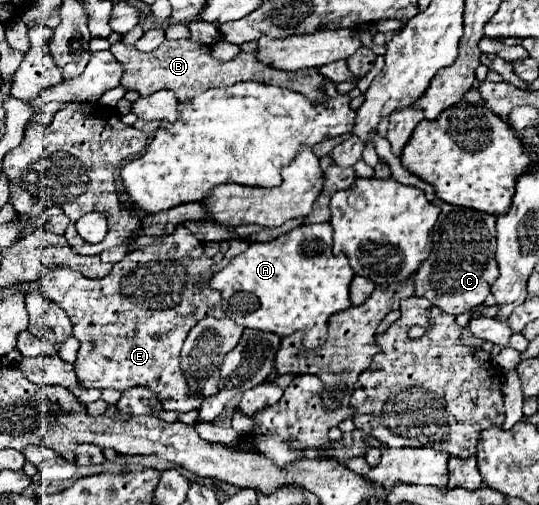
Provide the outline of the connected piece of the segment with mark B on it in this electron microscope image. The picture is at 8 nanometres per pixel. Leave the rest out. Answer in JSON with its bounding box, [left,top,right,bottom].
[111,40,327,102]

